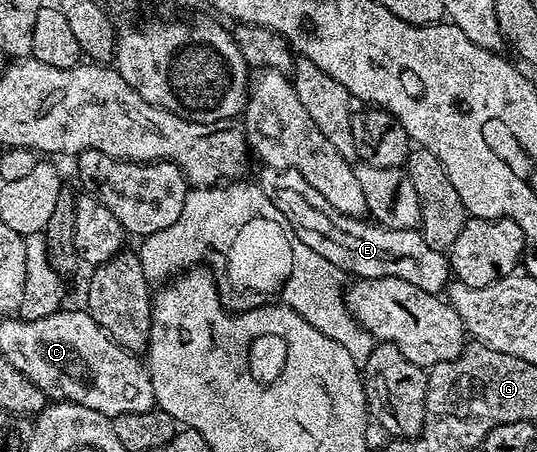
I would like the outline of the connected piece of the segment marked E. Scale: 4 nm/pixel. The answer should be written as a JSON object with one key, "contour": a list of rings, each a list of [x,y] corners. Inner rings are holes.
{"contour":[[[262,169],[259,185],[261,191],[272,197],[275,208],[279,208],[292,237],[302,247],[318,254],[325,262],[330,262],[337,272],[346,270],[358,278],[398,278],[423,288],[423,292],[440,295],[451,281],[448,257],[442,251],[431,248],[423,240],[420,229],[389,230],[378,226],[372,220],[352,218],[339,212],[303,176],[294,170]]]}

